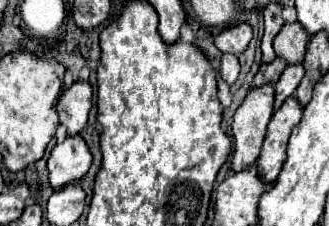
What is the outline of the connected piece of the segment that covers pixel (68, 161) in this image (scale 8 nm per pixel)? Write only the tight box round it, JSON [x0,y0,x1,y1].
[47,134,93,190]

